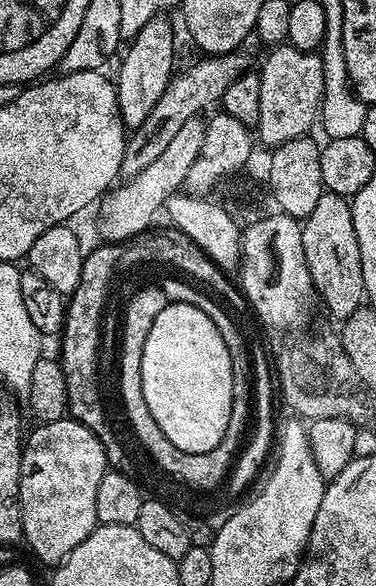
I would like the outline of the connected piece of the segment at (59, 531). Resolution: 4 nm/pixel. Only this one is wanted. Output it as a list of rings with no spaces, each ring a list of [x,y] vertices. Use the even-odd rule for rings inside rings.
[[[71,416],[45,422],[35,427],[37,430],[27,435],[22,456],[22,476],[20,477],[20,511],[22,512],[23,541],[44,562],[59,564],[68,557],[86,536],[96,531],[96,509],[98,480],[110,469],[106,452],[90,428]]]

